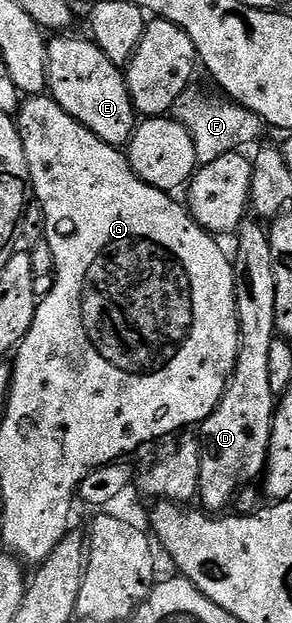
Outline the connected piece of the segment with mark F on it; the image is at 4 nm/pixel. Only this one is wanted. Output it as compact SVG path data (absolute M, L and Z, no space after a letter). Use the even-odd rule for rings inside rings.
M190 86L176 99L171 113L172 119L188 129L196 148L198 165L215 162L223 154L238 151L257 141L267 130L263 120L253 111L247 111L232 101L215 98L198 86Z

